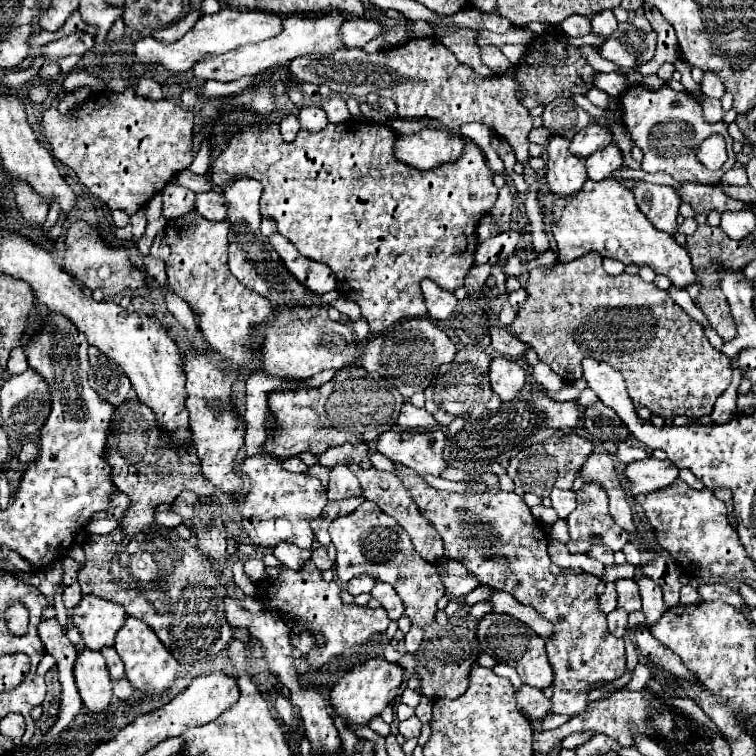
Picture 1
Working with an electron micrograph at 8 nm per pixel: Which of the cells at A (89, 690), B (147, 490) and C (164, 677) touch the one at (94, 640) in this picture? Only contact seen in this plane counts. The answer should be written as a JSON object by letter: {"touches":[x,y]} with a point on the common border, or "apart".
{"A":{"touches":[92,649]},"B":{"touches":[108,600]},"C":{"touches":[118,630]}}

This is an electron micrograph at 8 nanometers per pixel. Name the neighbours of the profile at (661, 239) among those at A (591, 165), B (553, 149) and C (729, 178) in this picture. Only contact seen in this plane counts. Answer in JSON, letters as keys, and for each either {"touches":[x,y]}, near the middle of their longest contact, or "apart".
{"A":{"touches":[601,179]},"B":{"touches":[572,195]},"C":"apart"}

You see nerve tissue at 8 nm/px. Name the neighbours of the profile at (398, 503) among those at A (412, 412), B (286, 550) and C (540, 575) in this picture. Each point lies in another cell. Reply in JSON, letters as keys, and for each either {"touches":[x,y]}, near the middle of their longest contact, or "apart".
{"A":"apart","B":"apart","C":{"touches":[420,512]}}

